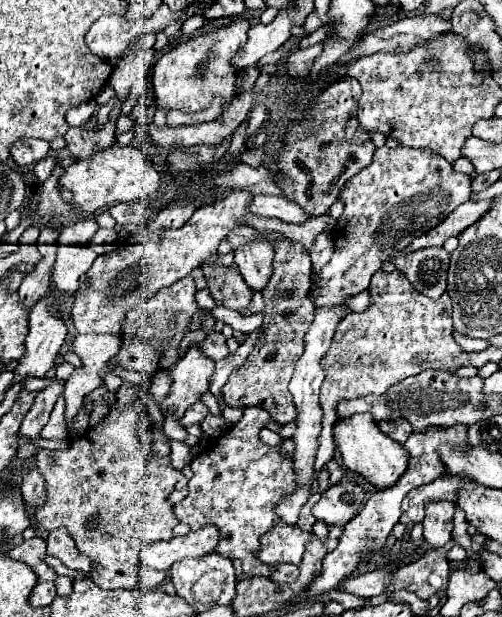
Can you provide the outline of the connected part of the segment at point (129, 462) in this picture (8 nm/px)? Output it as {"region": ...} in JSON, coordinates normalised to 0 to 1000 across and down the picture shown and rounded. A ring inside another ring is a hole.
{"region":[[[201,622],[197,629],[189,629],[185,635],[177,635],[177,639],[169,642],[161,665],[157,665],[153,674],[145,677],[145,694],[141,694],[141,703],[137,703],[137,713],[133,713],[133,716],[137,716],[137,726],[122,726],[122,729],[78,729],[78,736],[74,736],[74,762],[78,762],[82,771],[90,775],[94,807],[90,807],[90,814],[86,814],[82,820],[70,820],[70,823],[62,827],[62,833],[66,833],[66,840],[78,846],[78,853],[86,853],[94,862],[114,859],[114,856],[122,856],[122,853],[129,853],[129,856],[137,859],[137,865],[141,865],[141,872],[149,875],[157,895],[169,898],[169,901],[177,901],[177,904],[185,908],[189,921],[177,927],[177,937],[181,937],[193,950],[201,950],[205,956],[265,956],[265,953],[277,953],[277,950],[281,950],[281,947],[277,947],[277,924],[273,924],[281,888],[345,869],[341,859],[353,853],[353,840],[345,836],[345,820],[333,814],[333,804],[345,797],[349,781],[365,775],[365,765],[345,759],[337,739],[325,739],[325,742],[301,739],[301,736],[297,736],[297,726],[285,723],[281,707],[289,703],[289,700],[285,700],[285,697],[289,697],[289,694],[285,694],[289,687],[285,687],[281,652],[269,645],[269,652],[253,655],[249,661],[237,661],[233,645],[213,645],[213,642],[209,642],[213,635],[217,635],[217,629],[213,629],[209,622]]]}

